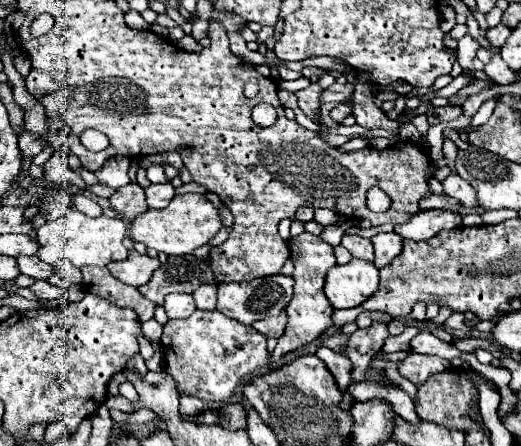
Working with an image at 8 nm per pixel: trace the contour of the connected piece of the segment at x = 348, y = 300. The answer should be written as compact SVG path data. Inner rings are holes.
M353 258L349 264L333 266L325 280L325 294L333 308L361 306L379 288L375 264Z

